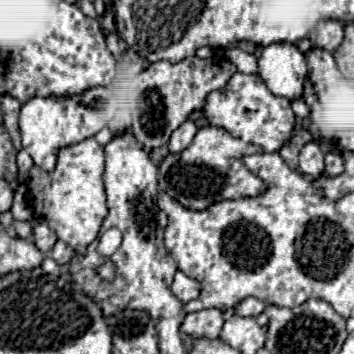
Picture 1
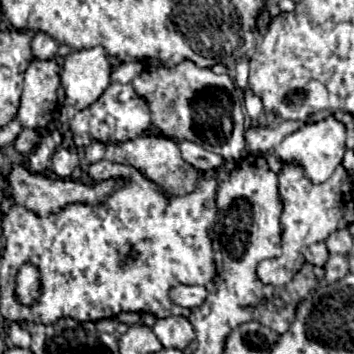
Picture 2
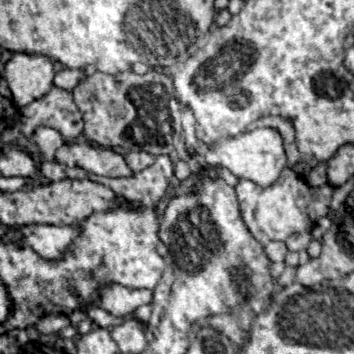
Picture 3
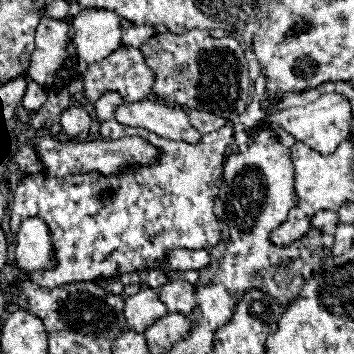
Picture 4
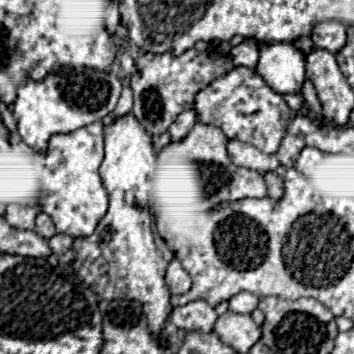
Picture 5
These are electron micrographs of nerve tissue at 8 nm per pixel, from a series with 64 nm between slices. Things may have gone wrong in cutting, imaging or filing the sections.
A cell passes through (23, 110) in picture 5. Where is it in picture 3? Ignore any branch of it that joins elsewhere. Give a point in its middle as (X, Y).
(259, 156)

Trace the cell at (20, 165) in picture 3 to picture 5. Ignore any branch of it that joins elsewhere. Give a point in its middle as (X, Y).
(309, 161)

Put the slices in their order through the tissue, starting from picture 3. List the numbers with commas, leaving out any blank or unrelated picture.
3, 4, 2, 1, 5

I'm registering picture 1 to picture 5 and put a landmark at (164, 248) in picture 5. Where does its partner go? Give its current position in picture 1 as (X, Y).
(169, 254)

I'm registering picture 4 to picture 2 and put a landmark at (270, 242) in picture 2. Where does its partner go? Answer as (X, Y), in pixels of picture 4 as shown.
(277, 209)

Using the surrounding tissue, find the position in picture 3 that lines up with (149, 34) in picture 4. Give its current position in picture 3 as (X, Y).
(83, 75)

